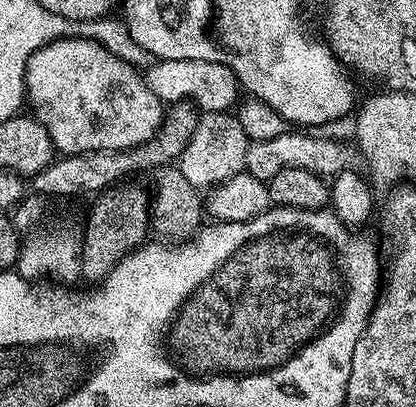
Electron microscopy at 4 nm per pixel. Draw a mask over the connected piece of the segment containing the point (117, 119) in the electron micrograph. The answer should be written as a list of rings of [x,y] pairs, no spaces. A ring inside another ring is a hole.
[[[68,36],[66,38],[58,38],[56,42],[48,42],[46,46],[35,52],[35,55],[27,61],[27,71],[25,72],[25,102],[29,107],[33,117],[43,125],[45,132],[49,132],[49,140],[55,145],[56,151],[60,155],[67,155],[70,152],[82,152],[88,154],[94,150],[131,150],[135,146],[145,144],[151,138],[155,137],[159,132],[159,126],[163,123],[165,113],[164,103],[160,102],[157,96],[153,96],[153,92],[147,87],[147,79],[136,67],[130,66],[125,60],[121,60],[117,56],[113,56],[113,52],[109,52],[94,37],[91,38],[74,38]]]

